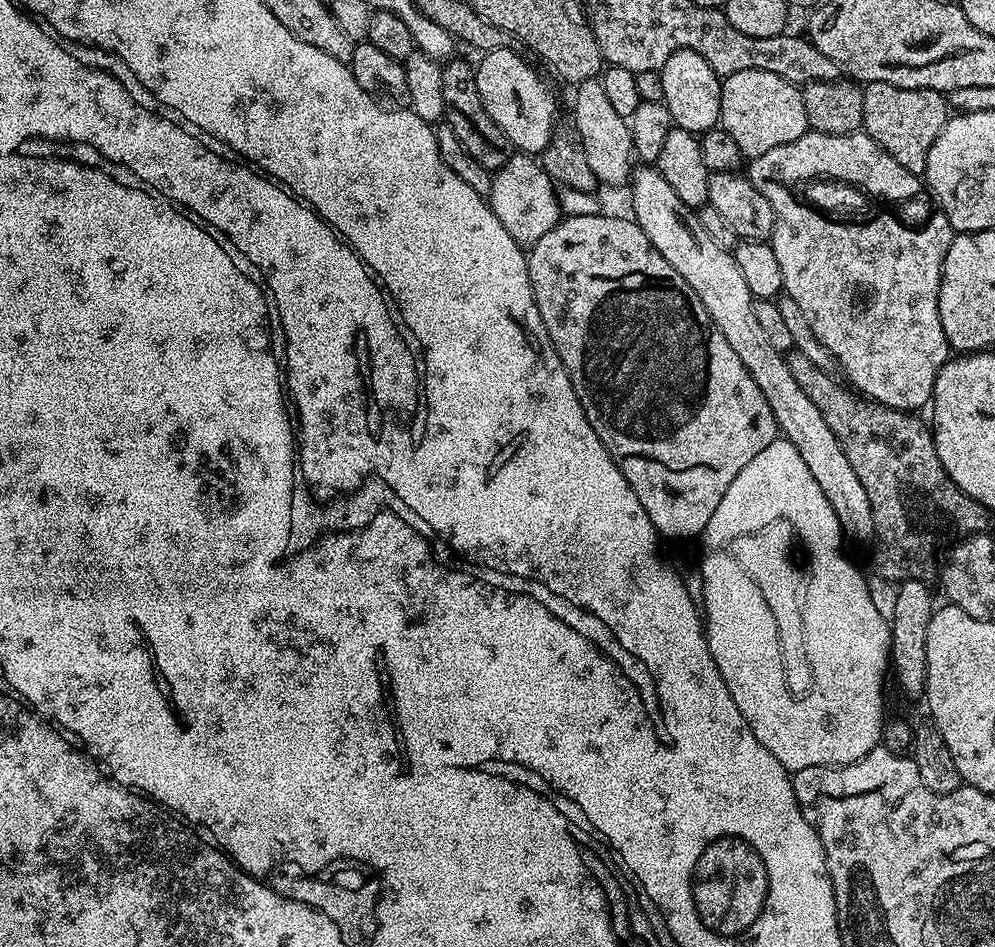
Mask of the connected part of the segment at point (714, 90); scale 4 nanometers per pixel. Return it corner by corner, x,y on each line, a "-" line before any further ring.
689,48
678,50
666,58
666,62
660,67
662,78
663,102
670,110
673,125
693,134
709,132
717,127
720,122
720,85
721,77
698,54

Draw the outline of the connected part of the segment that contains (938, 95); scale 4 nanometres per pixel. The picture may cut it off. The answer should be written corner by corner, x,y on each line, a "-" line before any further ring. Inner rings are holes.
890,82
865,83
862,89
863,131
878,147
890,153
898,166
917,174
923,173
930,146
934,146
934,140
950,115
945,93
929,88
899,88

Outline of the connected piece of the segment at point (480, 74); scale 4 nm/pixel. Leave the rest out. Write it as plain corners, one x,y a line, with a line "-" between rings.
512,46
492,48
480,57
480,64
475,65
476,81
486,114
490,114
513,149
524,154
543,153
558,128
555,94

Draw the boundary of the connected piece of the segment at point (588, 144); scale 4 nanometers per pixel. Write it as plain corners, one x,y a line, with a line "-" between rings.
599,79
583,80
575,85
576,92
576,124
574,131
580,136
580,144
586,150
586,158
590,162
590,170
594,170
597,181
604,184
629,183
634,171
633,165
628,165
628,159
633,159
632,135
628,132
625,117
615,112
606,98
606,90
602,90

